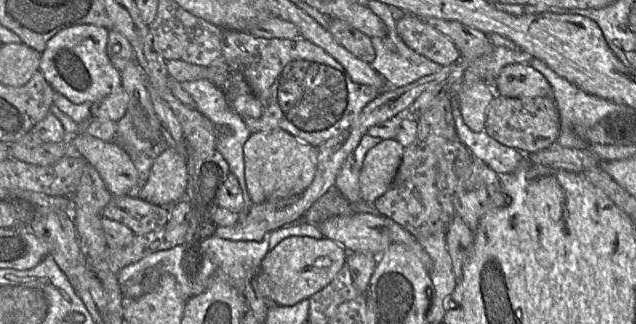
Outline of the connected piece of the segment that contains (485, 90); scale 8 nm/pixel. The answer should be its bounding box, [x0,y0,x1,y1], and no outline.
[457,81,496,132]

